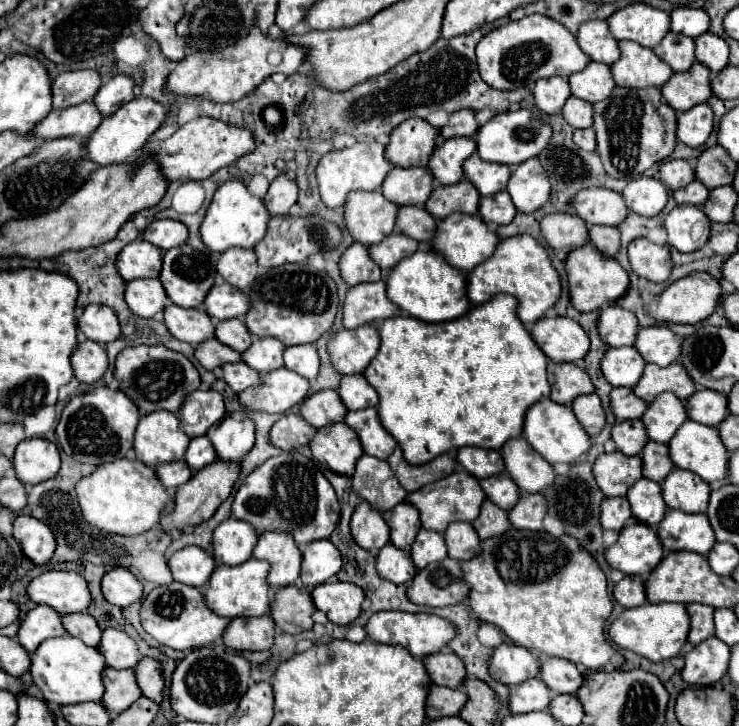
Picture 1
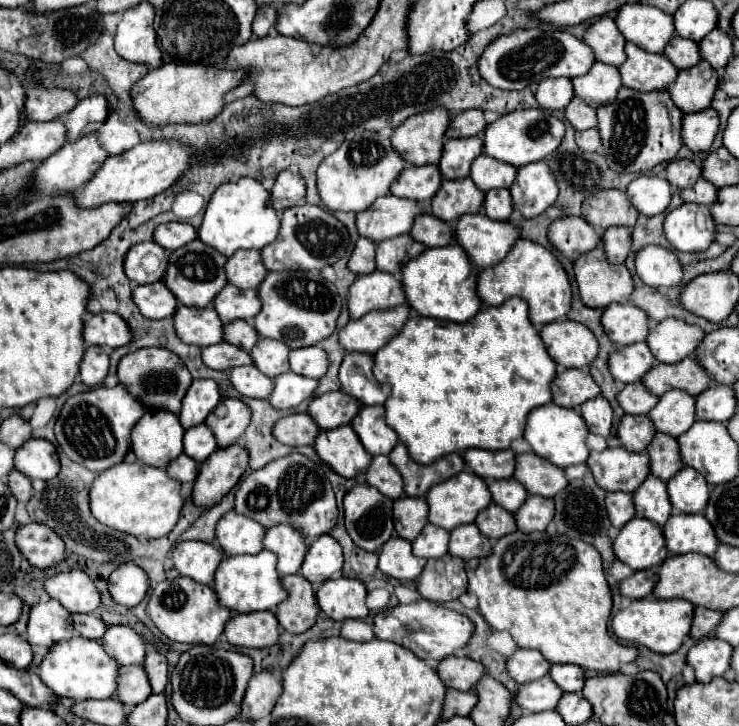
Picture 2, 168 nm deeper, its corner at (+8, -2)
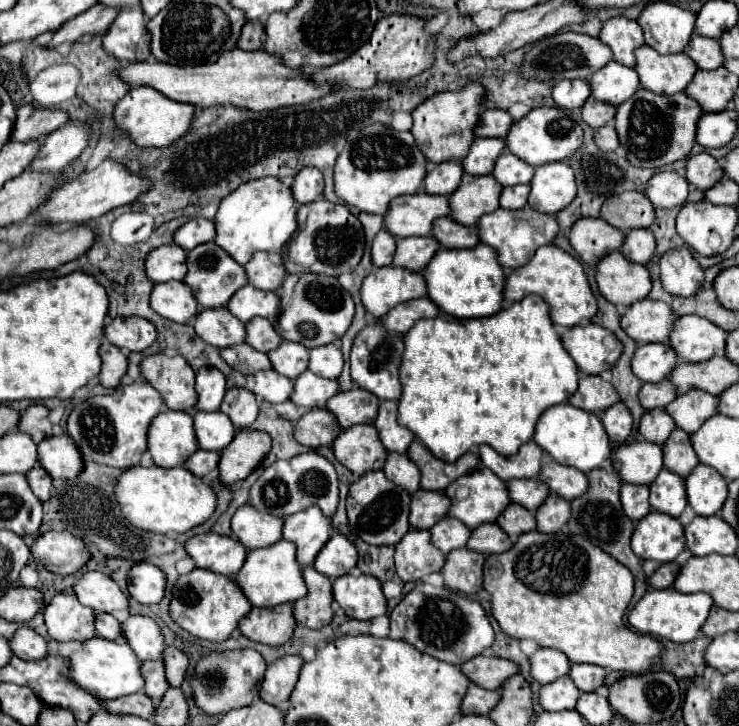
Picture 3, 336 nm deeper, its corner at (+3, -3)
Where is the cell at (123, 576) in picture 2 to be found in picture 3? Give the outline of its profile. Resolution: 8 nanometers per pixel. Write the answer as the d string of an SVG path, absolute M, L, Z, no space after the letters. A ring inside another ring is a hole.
M136 563L128 573L128 593L142 605L156 605L164 597L166 575L152 563Z

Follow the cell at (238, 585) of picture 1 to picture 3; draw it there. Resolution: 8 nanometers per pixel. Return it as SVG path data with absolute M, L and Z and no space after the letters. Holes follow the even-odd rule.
M284 539L266 549L256 549L248 553L248 559L244 561L244 567L238 571L234 581L238 583L252 607L276 607L280 603L294 603L306 595L302 569L294 559L294 553L294 543Z

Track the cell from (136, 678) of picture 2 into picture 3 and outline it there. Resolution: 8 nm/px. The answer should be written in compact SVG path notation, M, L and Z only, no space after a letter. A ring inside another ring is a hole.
M144 661L142 677L144 677L144 693L158 705L164 691L170 687L164 677L164 663L162 661Z

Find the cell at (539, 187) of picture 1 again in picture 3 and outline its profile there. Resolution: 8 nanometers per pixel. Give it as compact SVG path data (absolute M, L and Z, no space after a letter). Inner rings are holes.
M566 161L546 163L534 169L528 205L540 213L558 213L576 197L574 171Z

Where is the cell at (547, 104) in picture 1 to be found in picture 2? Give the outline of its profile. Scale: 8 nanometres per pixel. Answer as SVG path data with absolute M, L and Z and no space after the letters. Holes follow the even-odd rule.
M549 78L543 80L537 88L537 102L545 110L563 110L575 96L573 84L569 78Z

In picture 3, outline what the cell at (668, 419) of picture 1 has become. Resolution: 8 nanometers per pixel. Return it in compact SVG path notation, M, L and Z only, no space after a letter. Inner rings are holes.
M692 389L684 395L678 395L668 407L668 415L674 419L676 427L684 429L686 433L694 433L702 423L716 413L718 397L708 395L706 391Z

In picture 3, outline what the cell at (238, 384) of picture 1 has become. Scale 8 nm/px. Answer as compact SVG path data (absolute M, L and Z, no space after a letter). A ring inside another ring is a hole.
M258 371L254 373L254 387L252 393L268 403L284 403L292 393L292 381L278 375L276 371Z

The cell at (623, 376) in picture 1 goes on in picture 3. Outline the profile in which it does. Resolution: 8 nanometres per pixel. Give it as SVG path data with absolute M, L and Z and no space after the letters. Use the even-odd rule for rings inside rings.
M646 343L640 345L632 357L632 373L640 381L662 381L674 369L678 357L674 357L674 349L666 343Z

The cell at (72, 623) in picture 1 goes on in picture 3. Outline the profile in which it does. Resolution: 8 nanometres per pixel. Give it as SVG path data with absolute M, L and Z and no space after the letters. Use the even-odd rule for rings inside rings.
M96 613L94 617L94 631L98 637L114 641L120 635L120 623L108 613Z

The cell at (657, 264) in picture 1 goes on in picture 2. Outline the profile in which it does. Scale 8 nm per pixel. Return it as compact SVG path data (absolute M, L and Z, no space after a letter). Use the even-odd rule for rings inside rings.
M645 246L639 250L635 268L641 280L653 288L671 288L683 280L683 266L677 254L663 246Z

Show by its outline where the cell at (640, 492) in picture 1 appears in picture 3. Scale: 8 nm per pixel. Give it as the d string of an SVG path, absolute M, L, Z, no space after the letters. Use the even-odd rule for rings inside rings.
M662 469L650 485L650 505L660 513L678 517L688 505L684 479L676 473L670 473L668 469Z

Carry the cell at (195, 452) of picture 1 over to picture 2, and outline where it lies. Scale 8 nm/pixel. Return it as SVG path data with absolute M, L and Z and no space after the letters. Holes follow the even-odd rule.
M197 424L197 426L189 428L185 432L183 444L185 444L185 454L195 458L197 462L203 462L217 448L213 430L207 424Z

